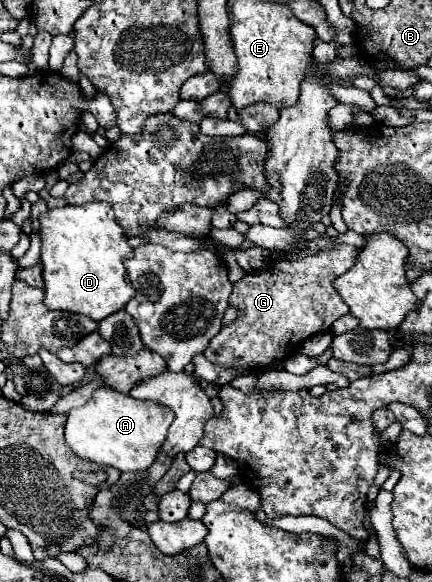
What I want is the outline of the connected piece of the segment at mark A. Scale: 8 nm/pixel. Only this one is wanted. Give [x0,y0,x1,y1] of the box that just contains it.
[64,385,174,471]

